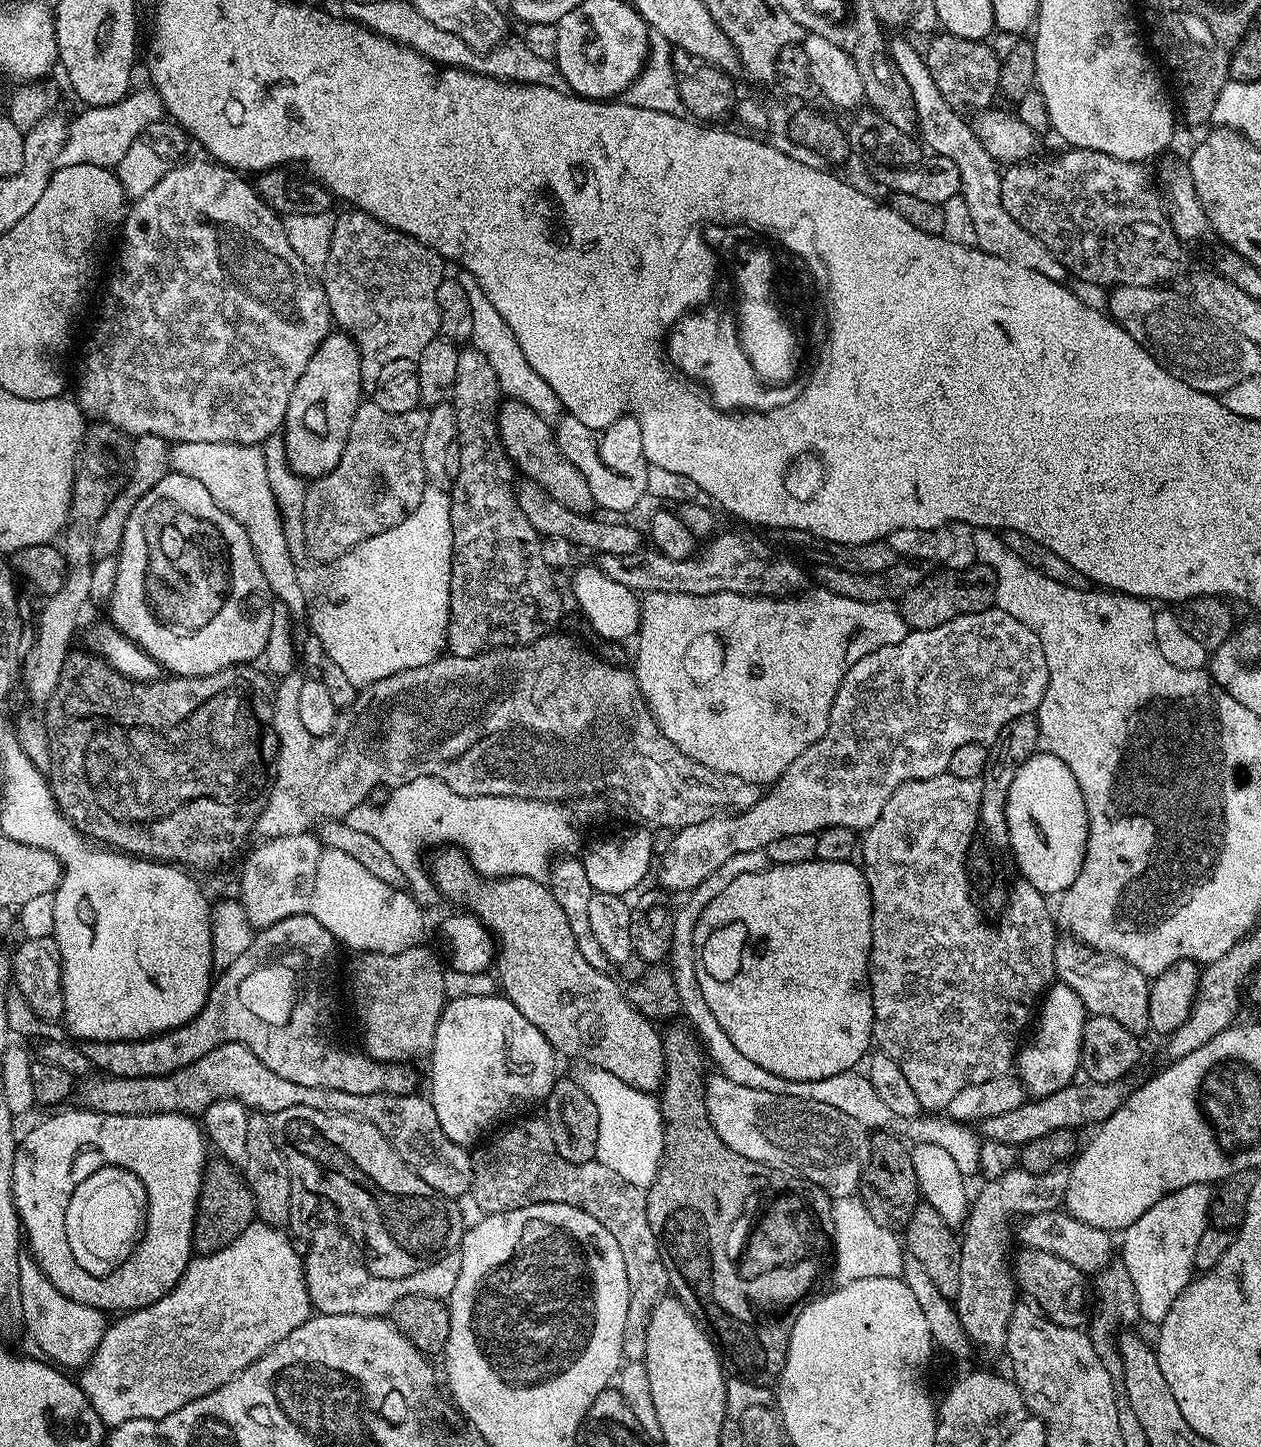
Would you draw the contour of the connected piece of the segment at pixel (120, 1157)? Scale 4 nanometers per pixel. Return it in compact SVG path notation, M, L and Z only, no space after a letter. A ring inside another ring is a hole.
M56 1110L53 1116L48 1116L41 1122L37 1128L32 1128L28 1133L23 1133L22 1139L19 1141L16 1149L16 1157L14 1158L14 1182L12 1189L14 1190L14 1206L16 1212L20 1216L23 1235L26 1237L26 1244L30 1249L30 1255L35 1260L37 1266L46 1274L46 1278L50 1278L50 1282L54 1282L54 1286L58 1286L58 1290L62 1290L62 1294L66 1294L66 1298L70 1298L74 1302L82 1302L86 1306L96 1308L102 1313L123 1314L125 1312L136 1312L139 1308L150 1306L154 1302L158 1302L158 1298L162 1298L166 1294L170 1294L170 1290L174 1290L174 1286L182 1278L182 1274L186 1270L188 1263L194 1259L194 1249L192 1247L192 1235L194 1234L194 1218L196 1217L196 1207L198 1206L198 1198L200 1197L200 1187L202 1186L202 1178L204 1177L204 1166L210 1159L210 1148L206 1143L206 1133L199 1123L193 1117L184 1115L183 1112L155 1112L149 1116L123 1116L122 1114L106 1114L105 1112L89 1112L87 1110L75 1110L76 1112L60 1112L64 1110ZM122 1166L127 1169L134 1170L139 1173L140 1177L145 1178L148 1183L146 1194L152 1199L152 1214L148 1221L149 1233L144 1237L143 1243L139 1243L137 1248L124 1260L118 1264L118 1270L111 1278L96 1278L89 1275L87 1270L80 1271L73 1259L70 1245L65 1237L65 1207L70 1206L70 1194L74 1194L74 1190L78 1190L78 1182L83 1182L89 1178L90 1174L94 1174L94 1170L98 1167L114 1167Z

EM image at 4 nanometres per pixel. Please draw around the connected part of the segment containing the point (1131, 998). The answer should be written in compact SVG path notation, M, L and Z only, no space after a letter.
M1060 938L1056 941L1054 950L1054 962L1056 963L1056 976L1059 983L1069 984L1082 998L1085 1009L1093 1016L1105 1016L1114 1018L1126 1030L1143 1034L1148 1032L1148 990L1150 987L1149 977L1142 970L1130 966L1124 960L1104 958L1092 961L1093 949L1085 948L1079 942L1073 942L1068 938Z

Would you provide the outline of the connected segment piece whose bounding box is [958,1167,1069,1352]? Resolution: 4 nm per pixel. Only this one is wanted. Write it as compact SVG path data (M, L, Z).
M1063 1167L1042 1174L1030 1174L1024 1169L1014 1168L988 1181L973 1204L971 1201L959 1241L961 1258L958 1282L959 1322L971 1343L974 1341L992 1352L1003 1349L1010 1314L1018 1300L1015 1275L1010 1269L1010 1252L1008 1256L1008 1222L1014 1216L1027 1218L1057 1211L1063 1203L1068 1173Z

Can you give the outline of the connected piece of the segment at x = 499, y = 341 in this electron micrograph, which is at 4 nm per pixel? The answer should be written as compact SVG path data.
M475 282L465 283L464 289L466 298L470 298L470 319L474 321L471 347L477 348L486 362L490 362L501 393L509 400L521 400L545 418L559 417L562 412L560 399L553 394L550 386L546 386L546 382L542 382L542 374L538 374L538 370L534 370L534 366L526 362L522 346L518 346L518 338L514 338L510 326L502 322L502 314L498 314L498 310L490 306L490 298L486 298L484 291Z

